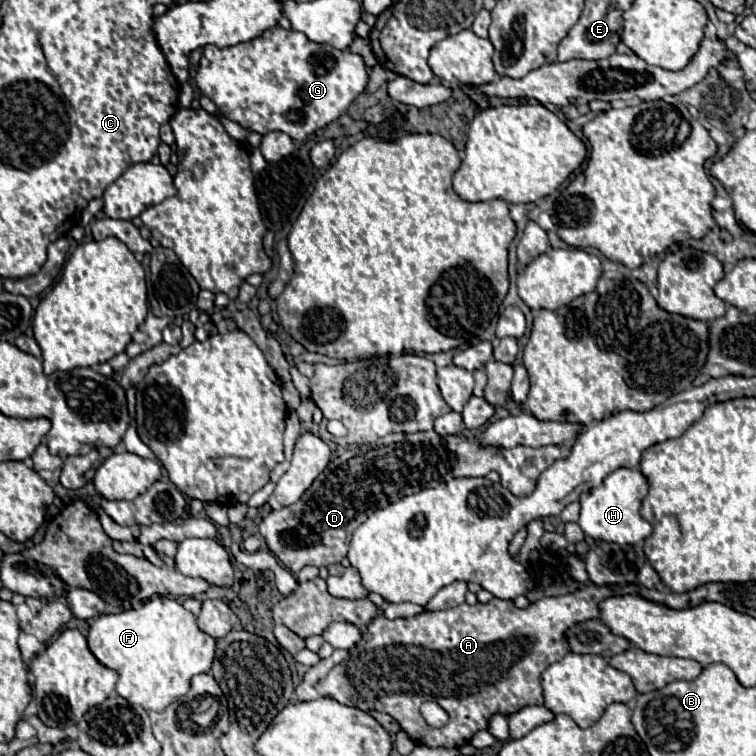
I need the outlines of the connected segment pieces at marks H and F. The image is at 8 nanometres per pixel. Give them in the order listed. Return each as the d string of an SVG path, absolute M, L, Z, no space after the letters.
M619 467L613 473L609 473L603 483L587 493L581 493L581 513L579 513L579 527L585 531L585 535L597 539L597 541L609 541L609 543L641 543L647 535L651 535L651 525L641 517L639 507L643 497L647 495L649 483L647 477L629 467Z
M155 597L139 609L117 615L99 615L87 633L91 653L119 673L117 693L147 711L163 711L191 689L191 677L209 673L215 657L215 639L197 627L197 619L169 597Z

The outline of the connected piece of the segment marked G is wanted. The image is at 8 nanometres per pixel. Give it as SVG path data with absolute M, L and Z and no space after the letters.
M271 27L253 41L239 43L233 47L219 49L215 45L203 47L203 55L197 71L197 85L203 95L207 95L217 109L231 121L237 121L247 131L263 135L263 131L283 131L291 139L303 141L317 129L323 129L339 115L343 115L349 105L363 93L367 85L367 67L361 55L351 51L335 49L329 43L309 41L303 33L283 27Z

